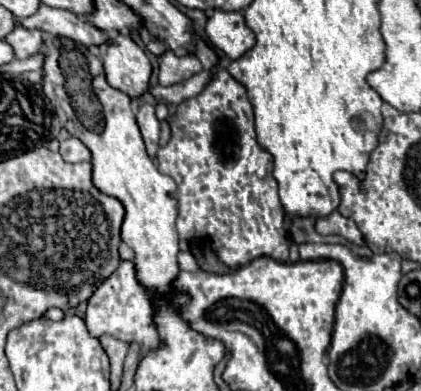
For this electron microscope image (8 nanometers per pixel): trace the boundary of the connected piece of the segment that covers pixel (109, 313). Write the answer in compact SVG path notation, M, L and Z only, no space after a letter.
M120 262L118 270L110 274L88 300L88 330L96 338L110 334L124 342L138 342L142 348L154 348L158 346L158 334L152 316L152 294L138 284L132 262Z

